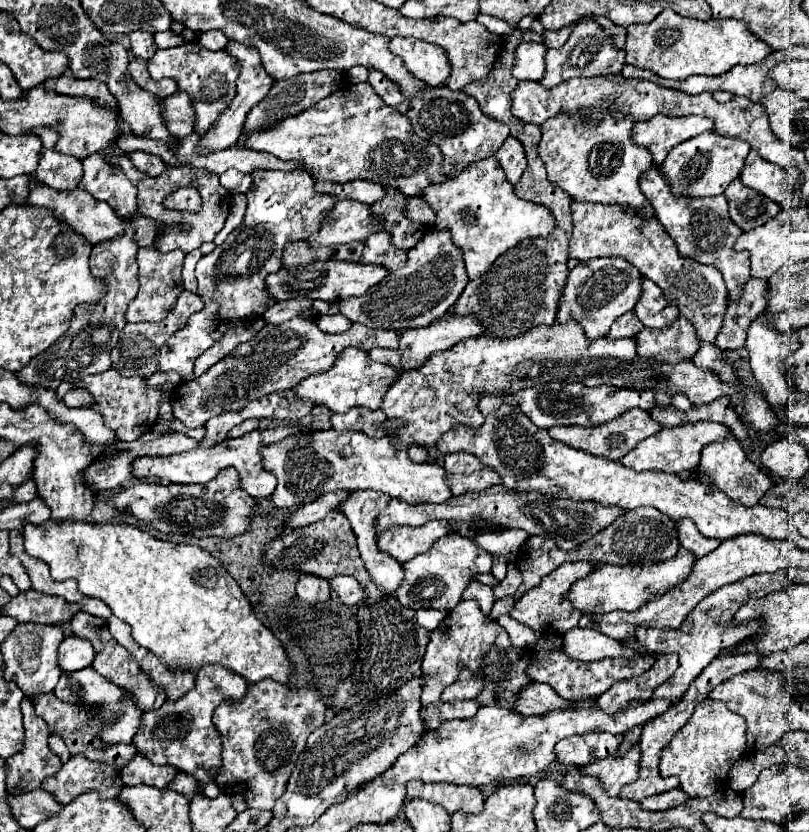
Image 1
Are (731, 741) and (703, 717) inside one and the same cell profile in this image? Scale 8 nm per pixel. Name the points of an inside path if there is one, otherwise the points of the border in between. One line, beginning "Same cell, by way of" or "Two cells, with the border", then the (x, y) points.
Same cell, by way of (720, 725)

